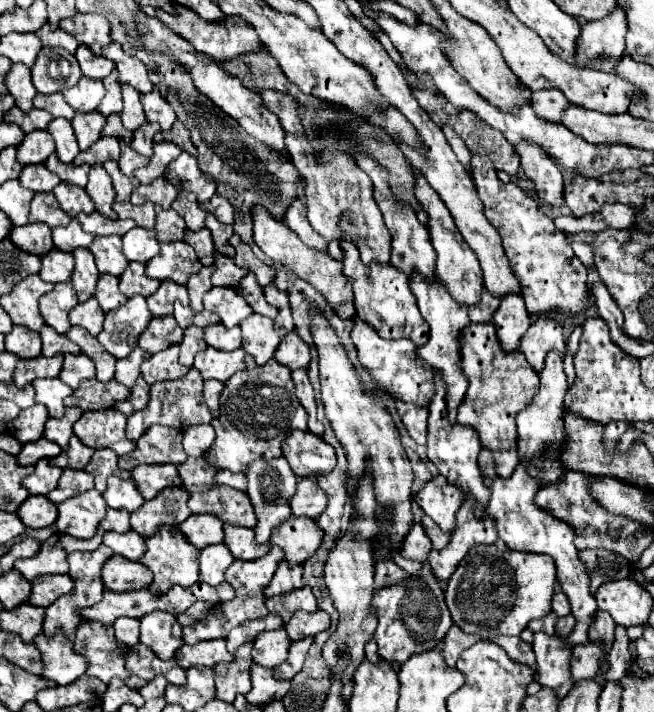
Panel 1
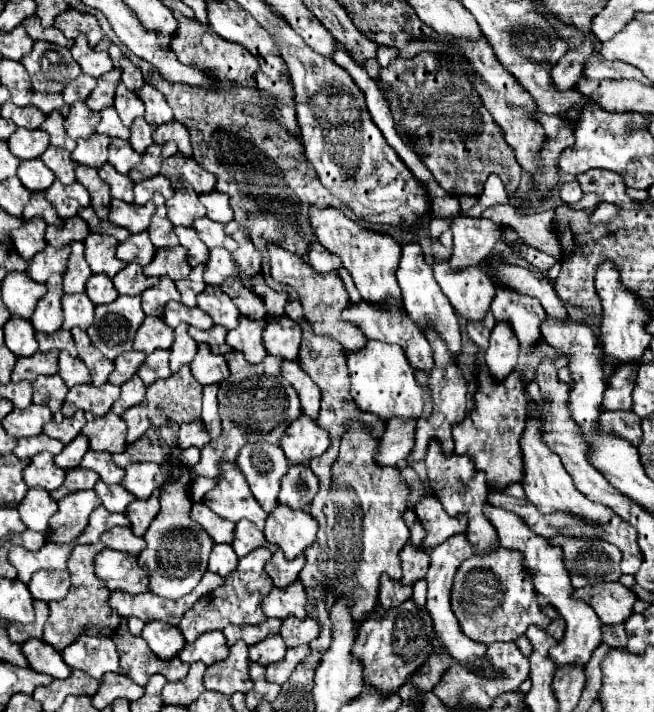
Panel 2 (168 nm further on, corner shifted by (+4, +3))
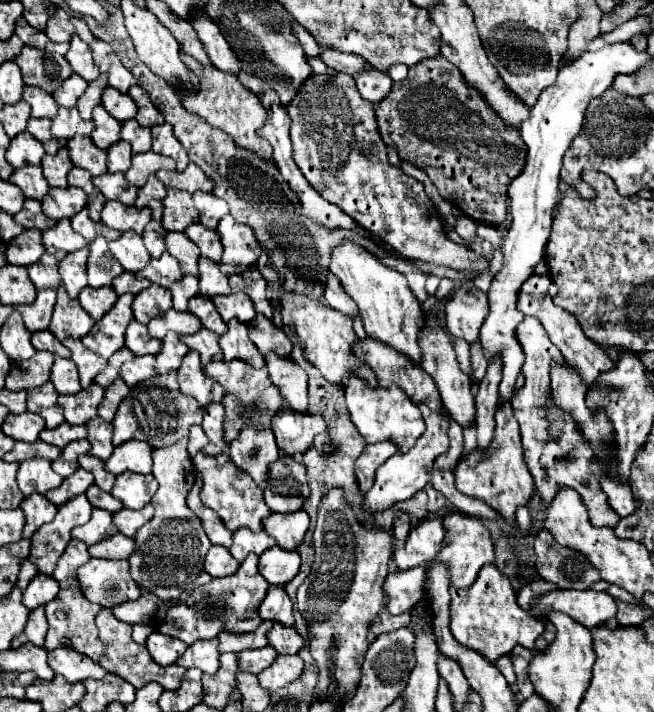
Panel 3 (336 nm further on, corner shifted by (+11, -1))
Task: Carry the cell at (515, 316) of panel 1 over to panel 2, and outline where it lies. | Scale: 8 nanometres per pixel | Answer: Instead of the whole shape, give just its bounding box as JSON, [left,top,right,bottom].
[484,323,520,377]

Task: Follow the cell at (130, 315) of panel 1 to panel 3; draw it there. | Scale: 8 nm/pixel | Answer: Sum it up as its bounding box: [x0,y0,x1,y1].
[81,293,133,359]

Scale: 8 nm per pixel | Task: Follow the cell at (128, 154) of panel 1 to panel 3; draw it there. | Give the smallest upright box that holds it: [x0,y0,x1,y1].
[107,141,131,173]

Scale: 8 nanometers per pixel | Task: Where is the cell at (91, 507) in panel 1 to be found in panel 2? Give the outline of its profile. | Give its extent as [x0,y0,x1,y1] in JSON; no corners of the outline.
[46,491,100,545]

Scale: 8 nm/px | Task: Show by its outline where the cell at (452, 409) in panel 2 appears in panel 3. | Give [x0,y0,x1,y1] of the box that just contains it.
[365,405,449,513]

